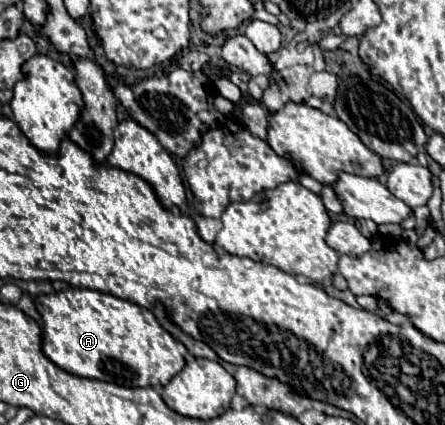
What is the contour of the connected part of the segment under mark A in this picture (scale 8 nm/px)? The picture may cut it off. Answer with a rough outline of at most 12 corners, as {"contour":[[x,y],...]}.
{"contour":[[95,289],[37,297],[67,373],[161,391],[187,347]]}

